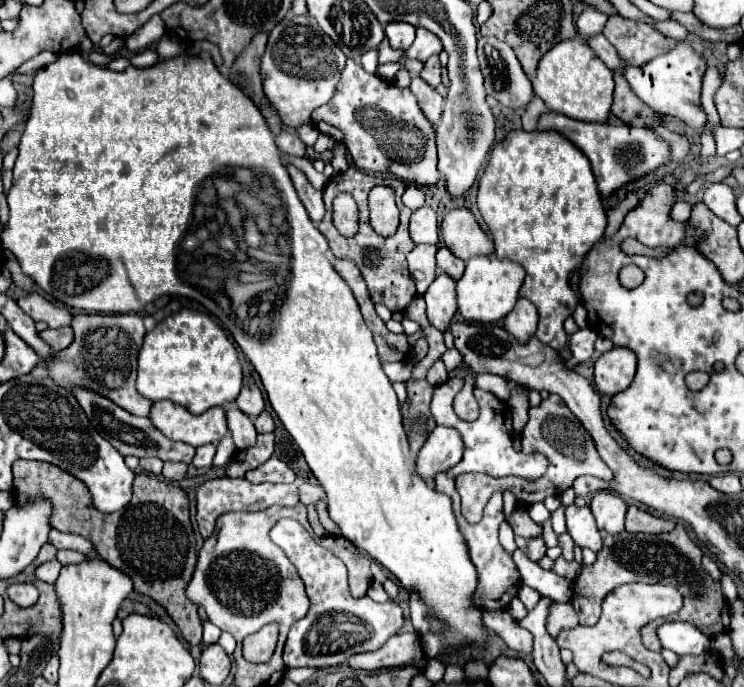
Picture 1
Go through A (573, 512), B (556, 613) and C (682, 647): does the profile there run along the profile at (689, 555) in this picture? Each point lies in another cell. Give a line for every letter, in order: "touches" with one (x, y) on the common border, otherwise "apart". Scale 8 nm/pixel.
A: touches (603, 543)
B: touches (576, 613)
C: touches (692, 624)

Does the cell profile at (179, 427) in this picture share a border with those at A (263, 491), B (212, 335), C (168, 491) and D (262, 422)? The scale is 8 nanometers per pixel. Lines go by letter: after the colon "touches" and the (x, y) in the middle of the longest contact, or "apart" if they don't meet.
A: apart
B: touches (186, 408)
C: apart
D: apart

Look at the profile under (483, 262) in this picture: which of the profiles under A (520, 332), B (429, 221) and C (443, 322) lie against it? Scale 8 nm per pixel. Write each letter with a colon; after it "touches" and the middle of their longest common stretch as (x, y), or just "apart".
A: touches (513, 308)
B: apart
C: touches (456, 296)

